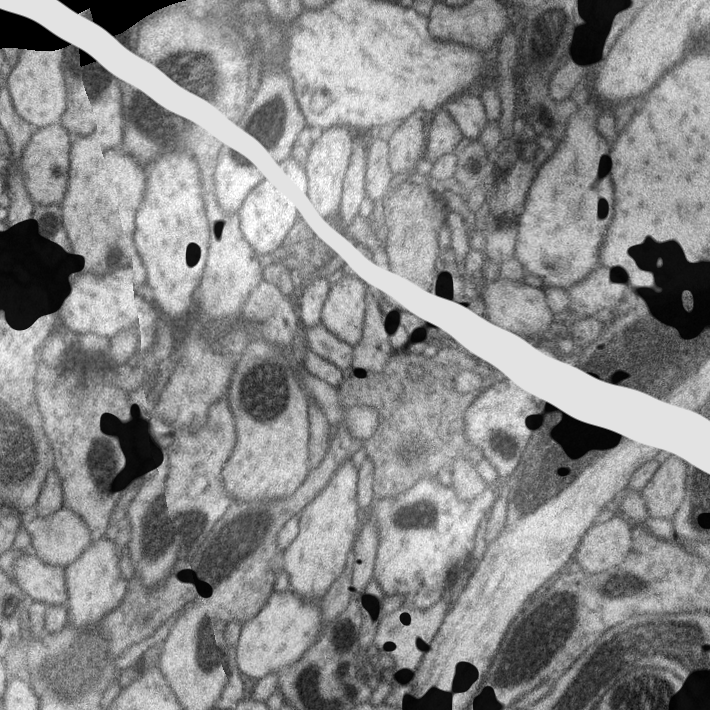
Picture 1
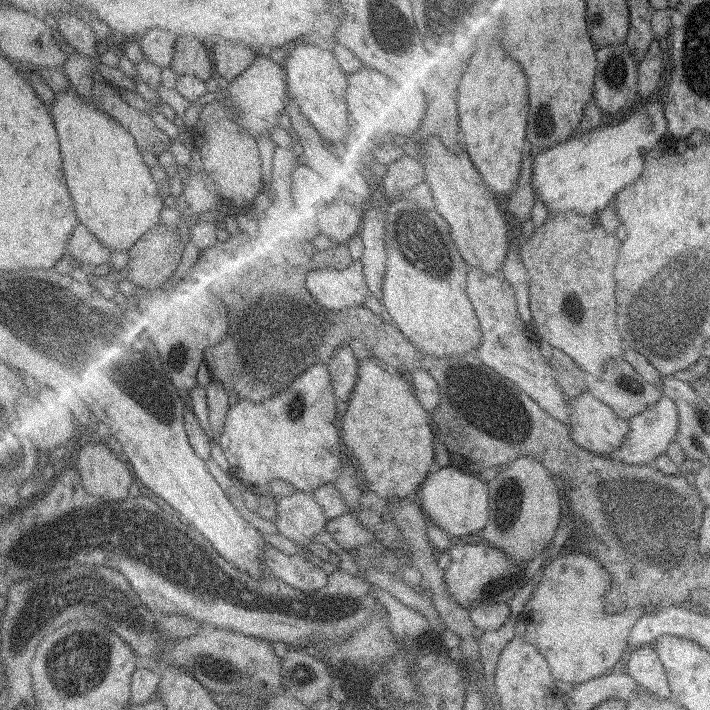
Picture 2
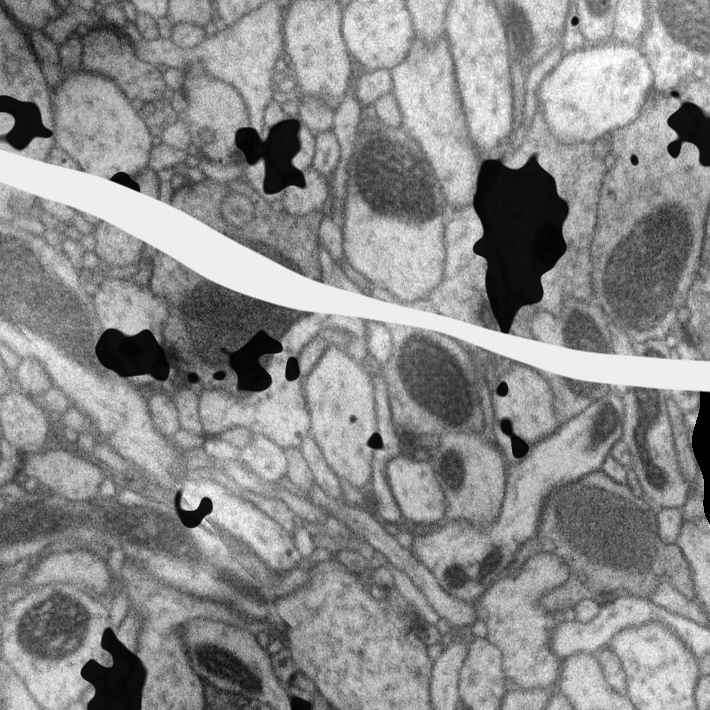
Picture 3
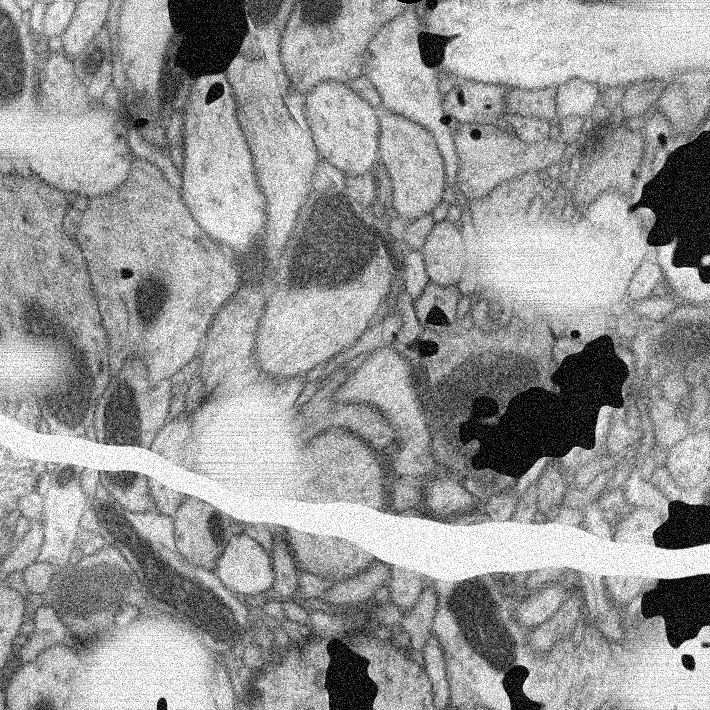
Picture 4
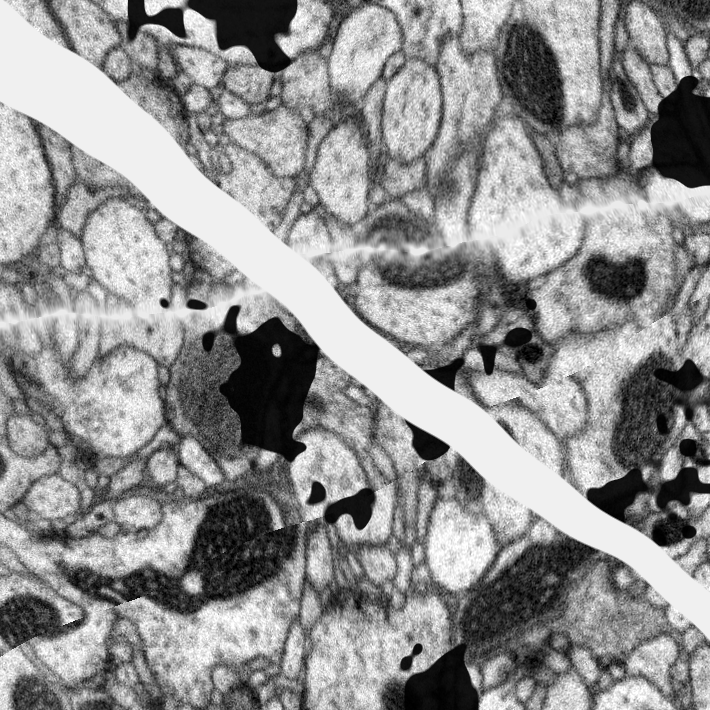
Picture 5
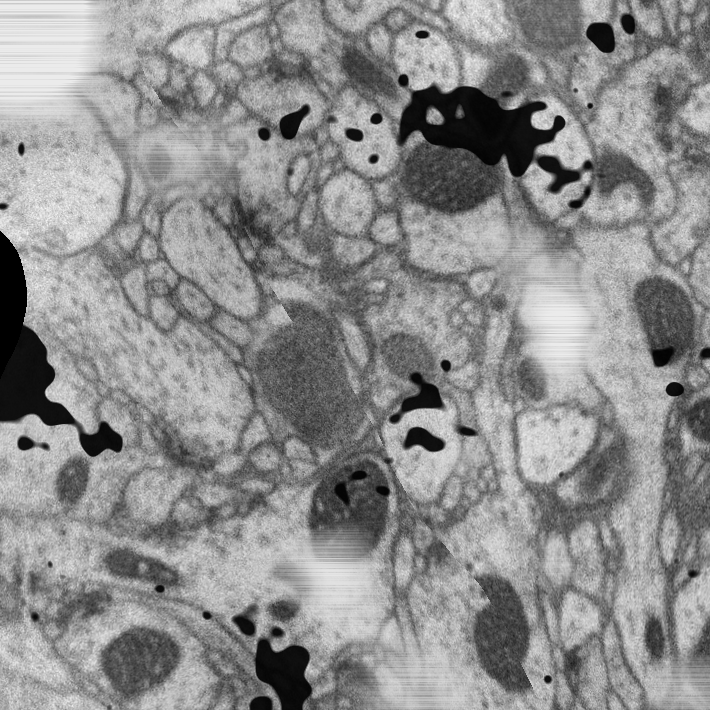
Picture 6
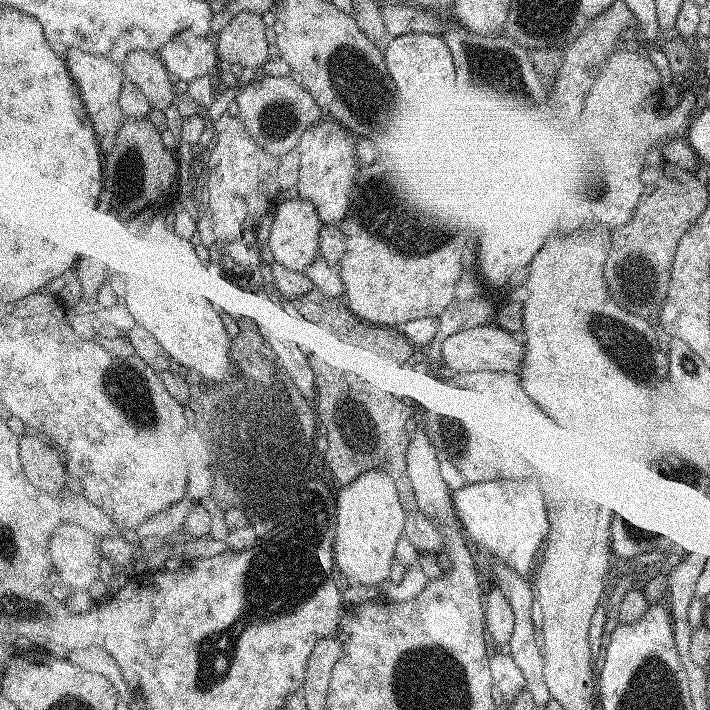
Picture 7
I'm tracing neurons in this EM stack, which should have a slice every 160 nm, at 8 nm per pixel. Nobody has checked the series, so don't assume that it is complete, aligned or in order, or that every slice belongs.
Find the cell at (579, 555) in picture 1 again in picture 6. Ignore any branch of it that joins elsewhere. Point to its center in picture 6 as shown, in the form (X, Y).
(153, 492)

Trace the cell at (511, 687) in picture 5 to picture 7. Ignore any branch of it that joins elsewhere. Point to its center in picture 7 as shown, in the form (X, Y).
(505, 670)

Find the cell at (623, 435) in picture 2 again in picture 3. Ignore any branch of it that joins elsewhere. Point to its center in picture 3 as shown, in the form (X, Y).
(524, 402)

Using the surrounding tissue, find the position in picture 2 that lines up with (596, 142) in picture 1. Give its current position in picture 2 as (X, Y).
(60, 87)

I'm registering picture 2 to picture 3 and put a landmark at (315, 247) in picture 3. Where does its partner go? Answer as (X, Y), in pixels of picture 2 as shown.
(345, 293)

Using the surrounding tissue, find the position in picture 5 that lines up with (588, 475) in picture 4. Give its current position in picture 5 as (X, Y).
(126, 449)

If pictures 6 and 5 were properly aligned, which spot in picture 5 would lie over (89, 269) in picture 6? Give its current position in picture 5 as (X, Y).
(0, 286)

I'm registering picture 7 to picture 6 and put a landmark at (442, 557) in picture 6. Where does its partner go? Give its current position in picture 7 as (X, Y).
(368, 603)

